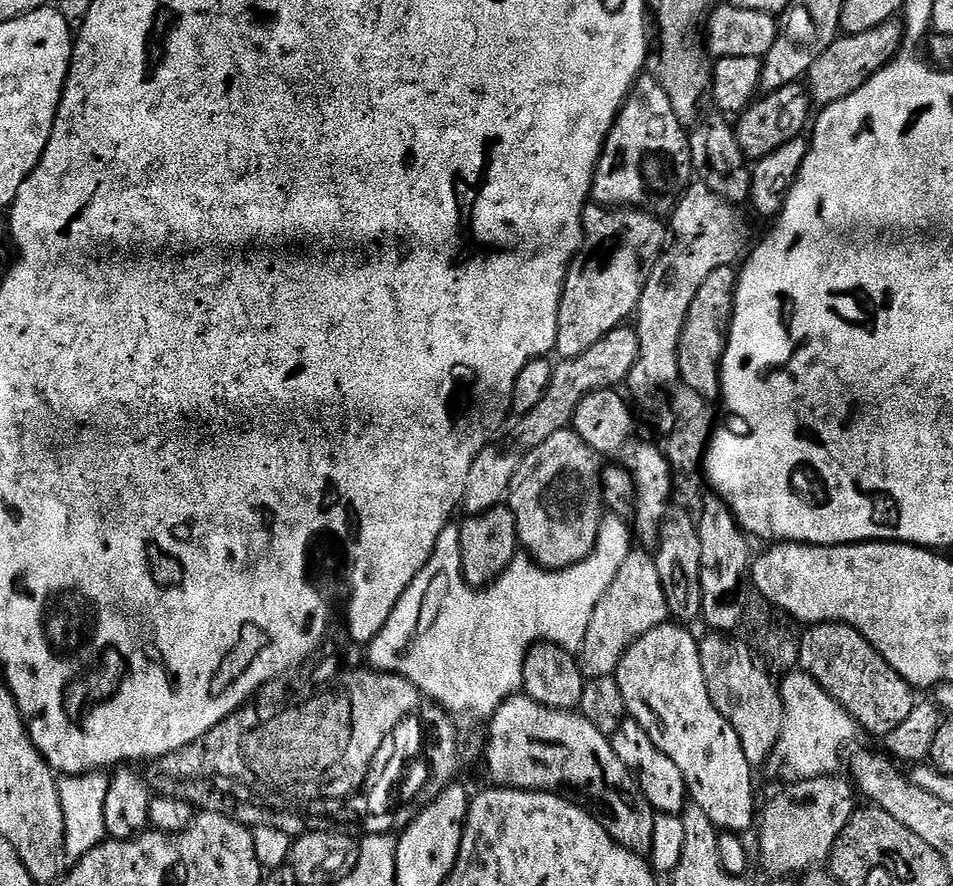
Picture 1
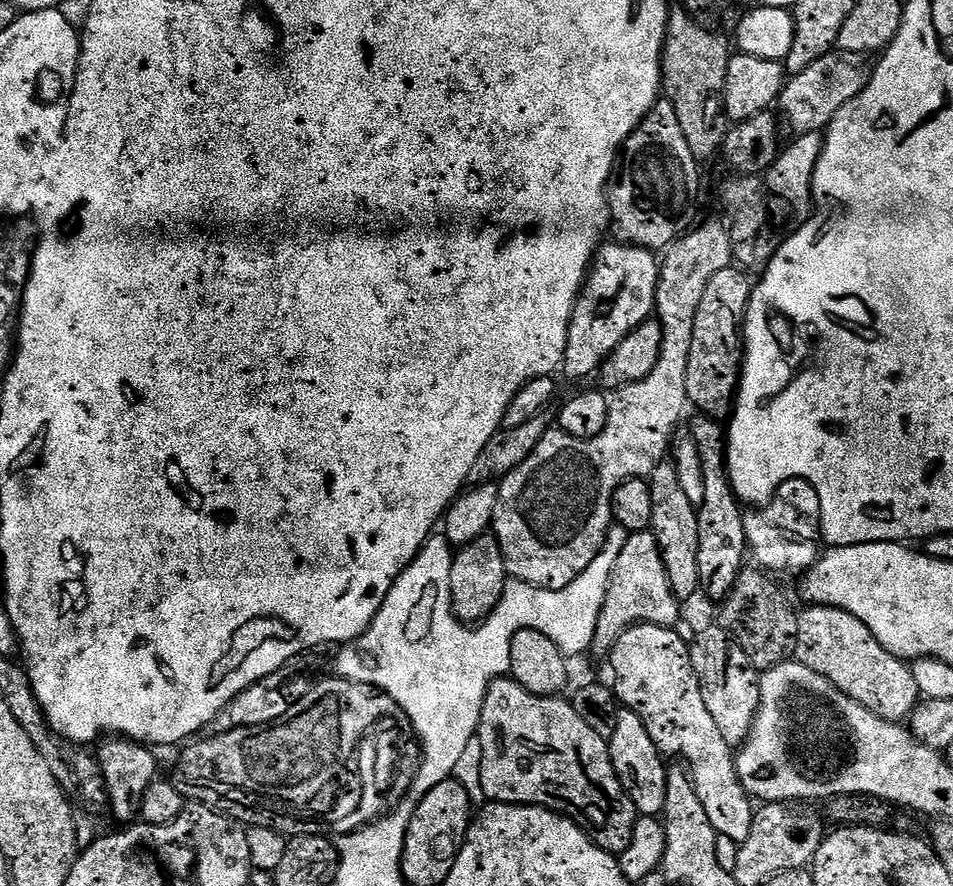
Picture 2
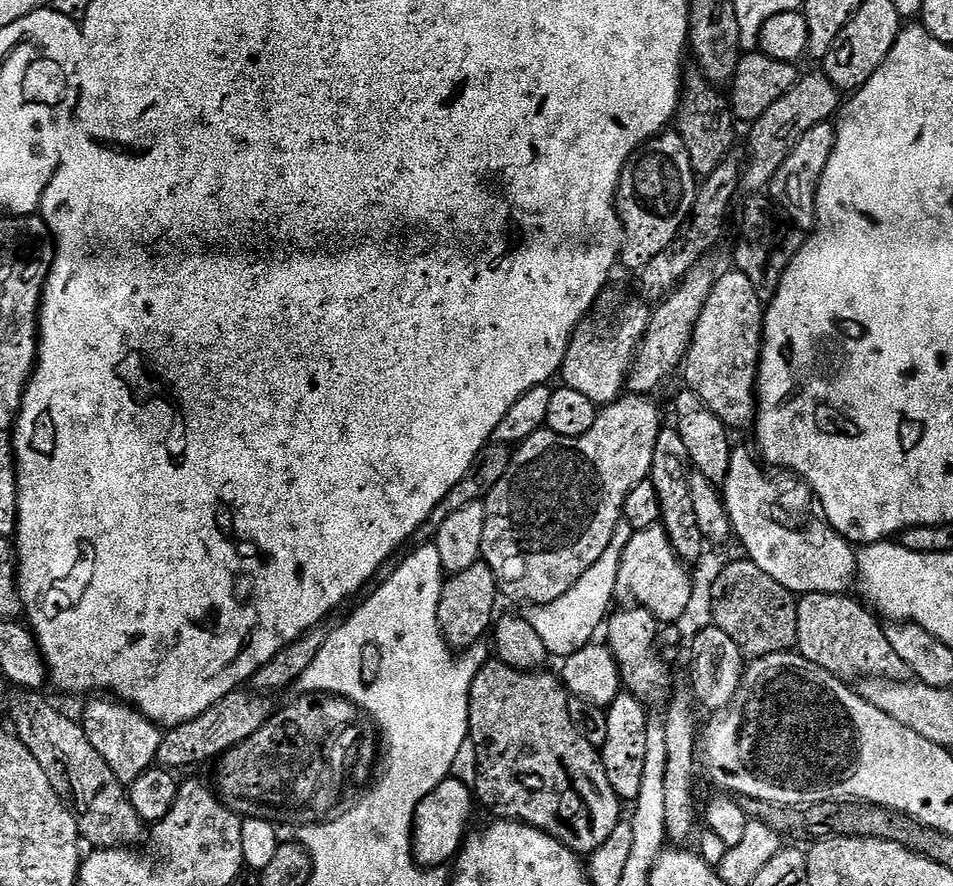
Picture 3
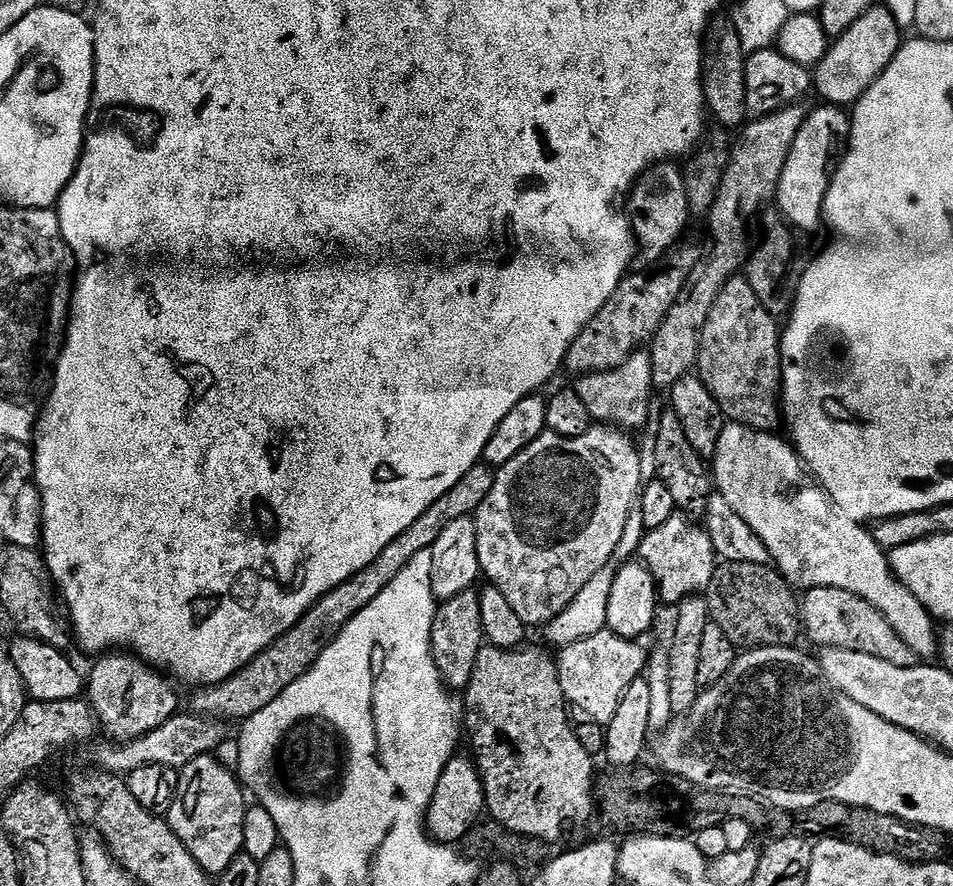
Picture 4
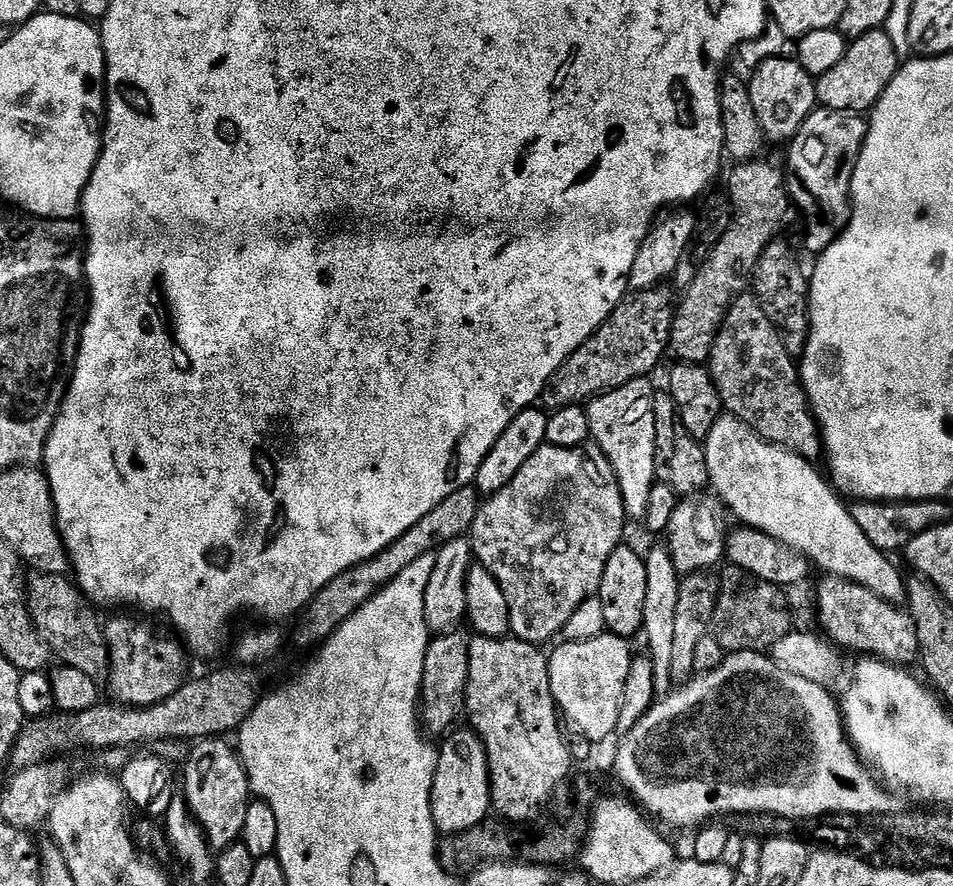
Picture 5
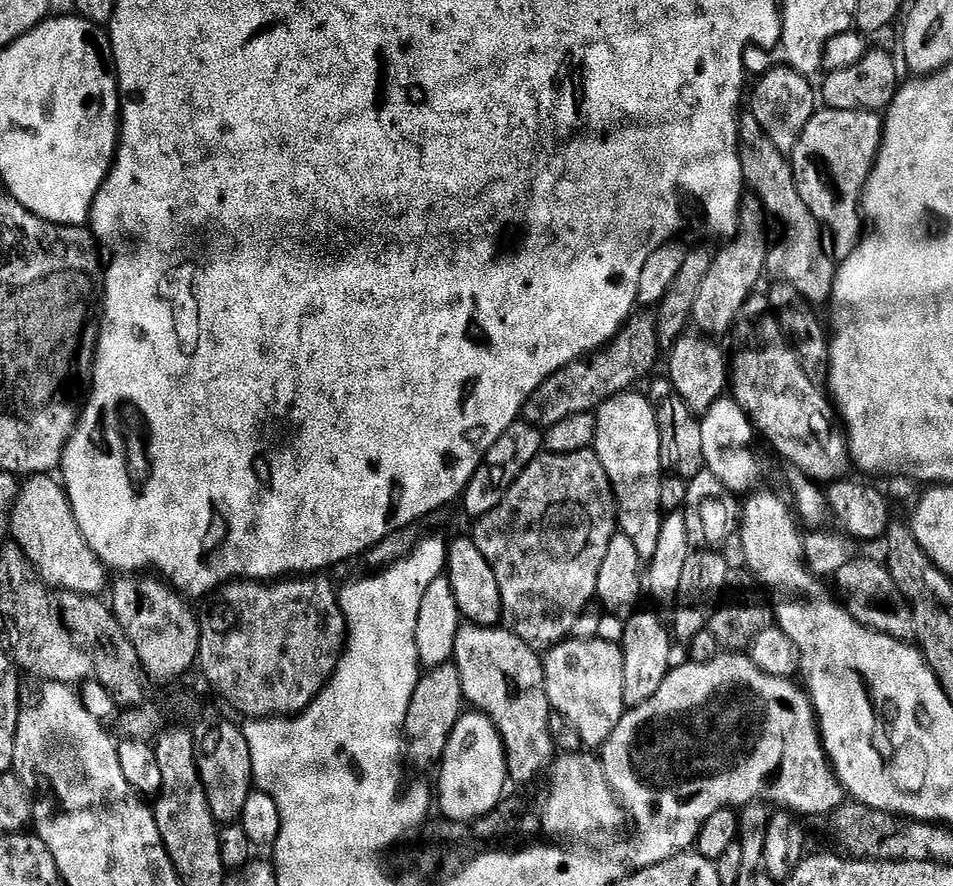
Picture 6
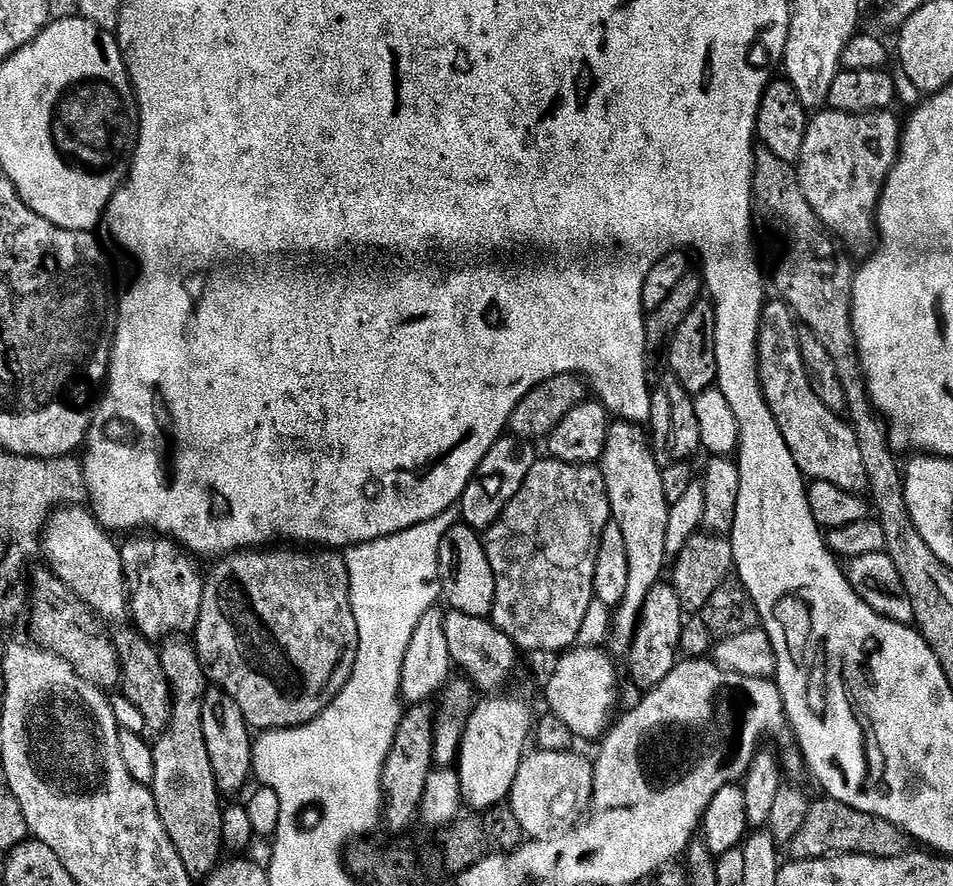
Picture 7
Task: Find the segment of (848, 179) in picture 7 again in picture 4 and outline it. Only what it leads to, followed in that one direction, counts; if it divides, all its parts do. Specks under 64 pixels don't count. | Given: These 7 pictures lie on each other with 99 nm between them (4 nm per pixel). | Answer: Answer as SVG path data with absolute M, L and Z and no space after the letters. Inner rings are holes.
M819 106L804 117L802 130L794 138L790 158L782 170L774 201L778 211L786 217L797 233L816 232L822 228L824 203L832 176L844 153L848 151L848 140L852 137L852 121L849 113L840 106Z

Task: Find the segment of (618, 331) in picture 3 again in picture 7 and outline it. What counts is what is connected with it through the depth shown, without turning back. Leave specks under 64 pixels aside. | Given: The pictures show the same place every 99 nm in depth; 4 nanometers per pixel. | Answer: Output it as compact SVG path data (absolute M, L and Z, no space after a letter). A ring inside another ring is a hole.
M627 422L609 423L606 450L598 461L598 467L610 498L611 523L622 530L622 538L626 541L626 594L622 594L622 602L612 613L612 627L606 641L607 651L613 657L624 658L634 642L646 594L661 583L663 576L660 575L664 572L664 563L669 559L666 554L666 526L670 505L662 491L661 465L656 463L656 455L643 429Z

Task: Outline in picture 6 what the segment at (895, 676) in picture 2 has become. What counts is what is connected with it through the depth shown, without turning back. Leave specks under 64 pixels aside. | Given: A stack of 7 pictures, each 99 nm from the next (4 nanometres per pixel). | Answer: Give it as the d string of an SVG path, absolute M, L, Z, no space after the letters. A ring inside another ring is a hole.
M857 558L847 562L846 566L834 575L835 591L843 606L862 626L875 632L886 634L895 640L912 642L916 639L914 614L898 586L894 586L894 578L890 578L887 567L876 560Z

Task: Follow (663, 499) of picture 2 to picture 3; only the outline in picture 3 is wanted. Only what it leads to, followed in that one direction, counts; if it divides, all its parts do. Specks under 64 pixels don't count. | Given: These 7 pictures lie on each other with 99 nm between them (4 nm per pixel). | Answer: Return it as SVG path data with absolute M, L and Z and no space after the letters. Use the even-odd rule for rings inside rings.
M661 427L658 442L654 442L654 462L650 473L654 490L658 492L658 506L662 506L660 523L670 538L670 546L674 546L677 558L684 561L685 565L693 566L706 551L706 541L698 526L698 518L694 515L694 506L691 505L689 468L682 434L678 434L675 427Z

